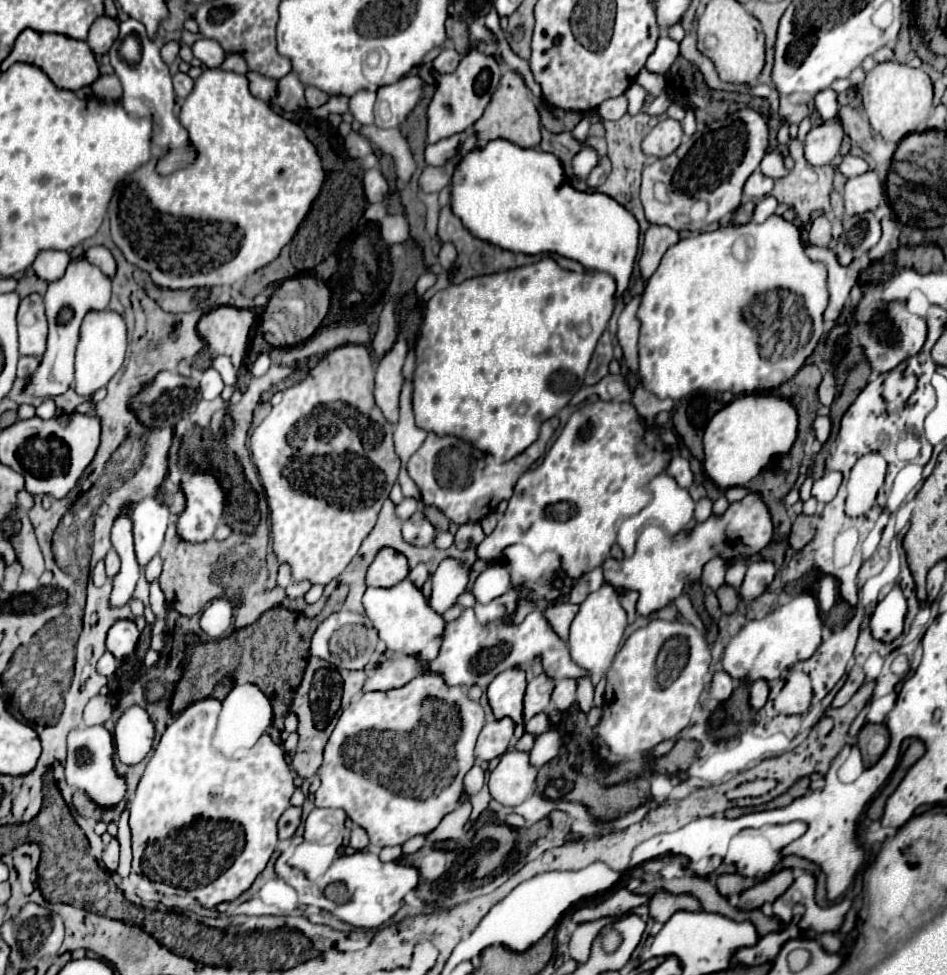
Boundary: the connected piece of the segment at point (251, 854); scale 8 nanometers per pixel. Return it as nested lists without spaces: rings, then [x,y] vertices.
[[[207,697],[189,705],[171,725],[167,725],[145,767],[135,797],[129,803],[131,867],[137,874],[141,873],[141,857],[149,841],[169,837],[173,829],[189,825],[197,815],[225,817],[229,821],[237,821],[245,829],[245,853],[241,853],[241,857],[237,857],[237,861],[217,877],[213,885],[193,889],[191,893],[207,909],[213,909],[223,901],[237,899],[265,869],[277,847],[277,819],[289,807],[289,799],[295,791],[295,773],[287,763],[287,755],[281,745],[269,737],[269,733],[265,733],[265,737],[261,737],[243,759],[229,759],[213,749],[211,733],[217,727],[217,713],[221,713],[221,701]]]

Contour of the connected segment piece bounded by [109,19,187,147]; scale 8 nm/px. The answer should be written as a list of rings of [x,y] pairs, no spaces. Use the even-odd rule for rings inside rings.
[[[127,19],[119,25],[119,39],[115,41],[115,45],[109,49],[109,59],[111,59],[111,65],[123,85],[123,97],[121,97],[121,103],[125,105],[125,109],[129,109],[131,113],[145,113],[145,115],[151,115],[153,121],[155,121],[155,145],[157,147],[165,147],[165,145],[185,145],[185,129],[181,127],[181,123],[177,121],[177,117],[173,115],[173,107],[175,107],[175,97],[173,97],[173,83],[171,83],[171,75],[169,75],[169,67],[165,65],[165,61],[161,59],[159,55],[159,47],[147,37],[145,33],[145,27],[135,21],[135,19]],[[129,33],[135,33],[139,39],[141,39],[141,45],[143,45],[143,51],[141,51],[141,59],[137,63],[125,63],[117,49],[119,49],[119,43],[129,35]]]

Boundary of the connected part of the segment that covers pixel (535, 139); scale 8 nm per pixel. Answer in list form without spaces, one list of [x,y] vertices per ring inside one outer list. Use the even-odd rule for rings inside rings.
[[[517,71],[503,73],[499,87],[495,89],[485,113],[475,123],[475,131],[479,133],[479,147],[483,147],[485,141],[491,141],[491,139],[497,139],[497,137],[509,139],[509,141],[513,141],[521,147],[537,147],[539,145],[539,141],[541,141],[539,109],[533,103],[523,77]]]

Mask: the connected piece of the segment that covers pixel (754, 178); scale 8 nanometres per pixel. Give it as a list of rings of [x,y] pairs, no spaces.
[[[759,169],[751,173],[751,177],[745,183],[745,195],[747,197],[763,197],[765,193],[769,193],[773,189],[773,179],[765,177]]]

